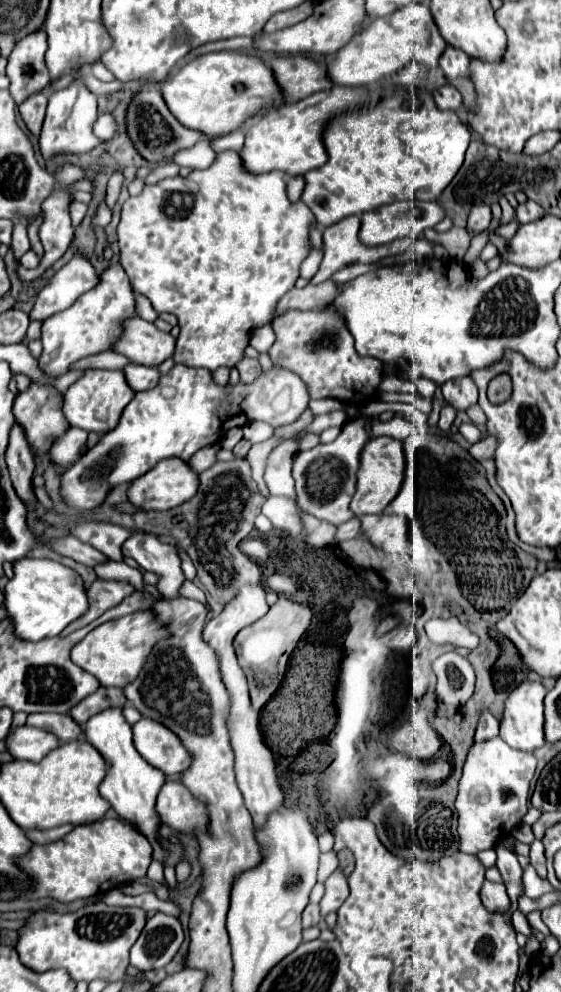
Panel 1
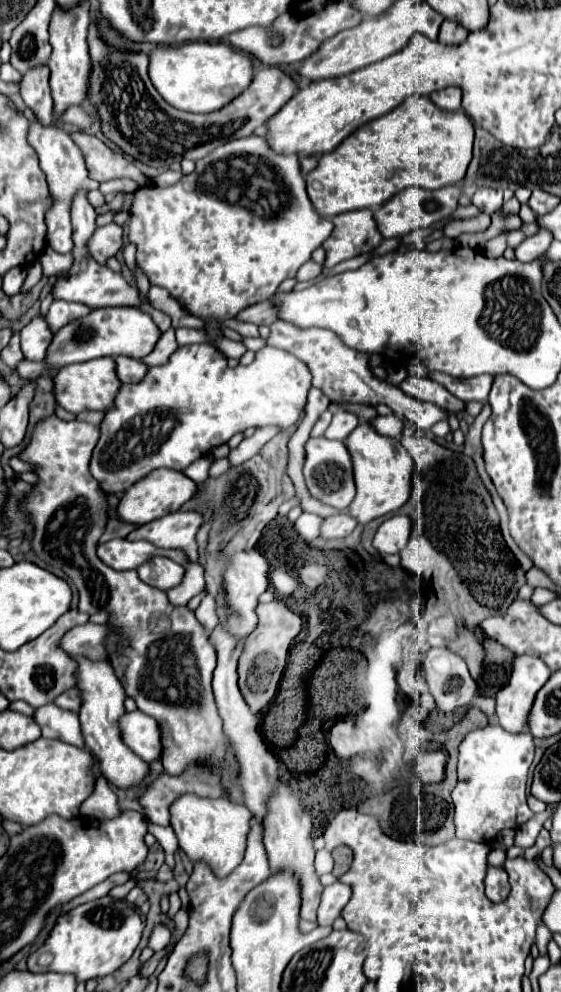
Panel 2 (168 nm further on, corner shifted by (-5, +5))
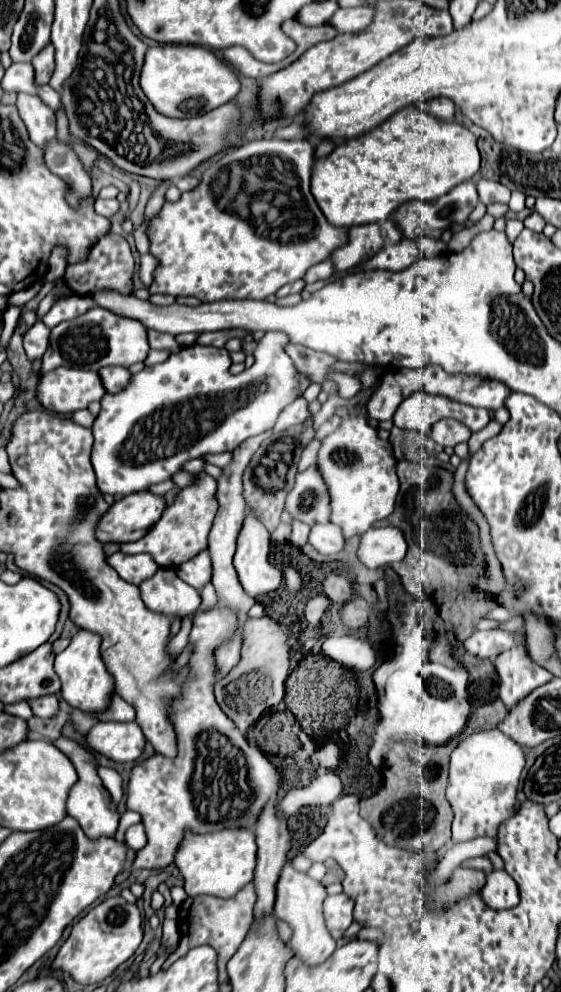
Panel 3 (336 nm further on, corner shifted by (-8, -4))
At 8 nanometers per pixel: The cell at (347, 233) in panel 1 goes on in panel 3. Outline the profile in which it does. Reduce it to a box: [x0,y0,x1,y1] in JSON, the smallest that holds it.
[331,224,383,272]

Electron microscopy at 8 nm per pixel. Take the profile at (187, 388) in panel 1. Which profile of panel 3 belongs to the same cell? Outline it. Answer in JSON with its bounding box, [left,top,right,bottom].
[91,332,297,496]

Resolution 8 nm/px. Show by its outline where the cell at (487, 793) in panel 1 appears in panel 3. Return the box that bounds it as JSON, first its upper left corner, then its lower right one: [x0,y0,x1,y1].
[445,728,525,842]

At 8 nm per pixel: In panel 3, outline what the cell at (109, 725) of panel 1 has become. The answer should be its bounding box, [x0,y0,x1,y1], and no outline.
[55,628,115,714]

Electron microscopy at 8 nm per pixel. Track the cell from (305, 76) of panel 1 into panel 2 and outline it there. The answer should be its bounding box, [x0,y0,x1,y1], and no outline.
[88,21,298,169]

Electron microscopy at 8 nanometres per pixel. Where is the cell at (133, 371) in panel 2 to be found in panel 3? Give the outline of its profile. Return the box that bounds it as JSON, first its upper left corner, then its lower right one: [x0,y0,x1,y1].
[99,366,131,394]

